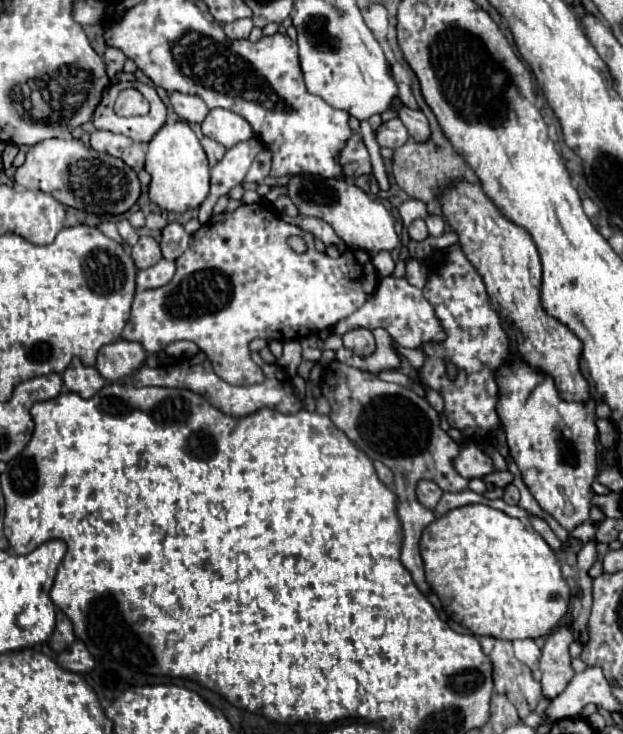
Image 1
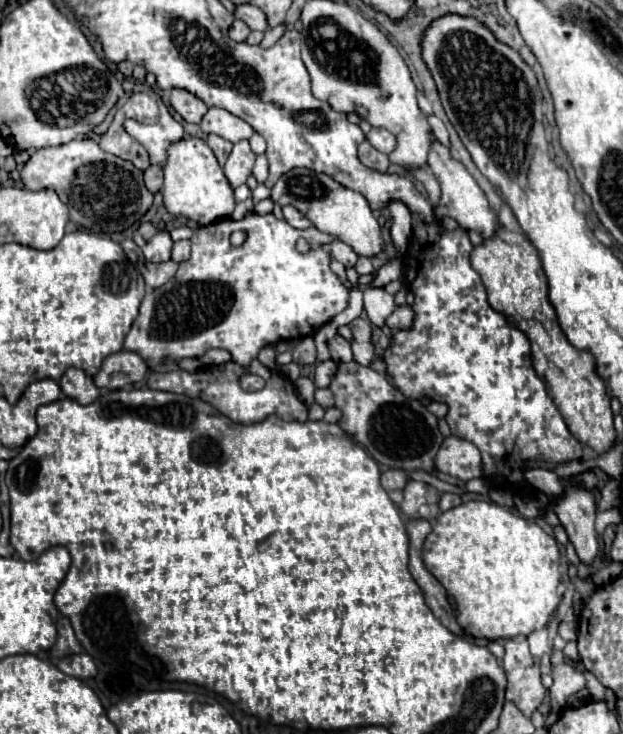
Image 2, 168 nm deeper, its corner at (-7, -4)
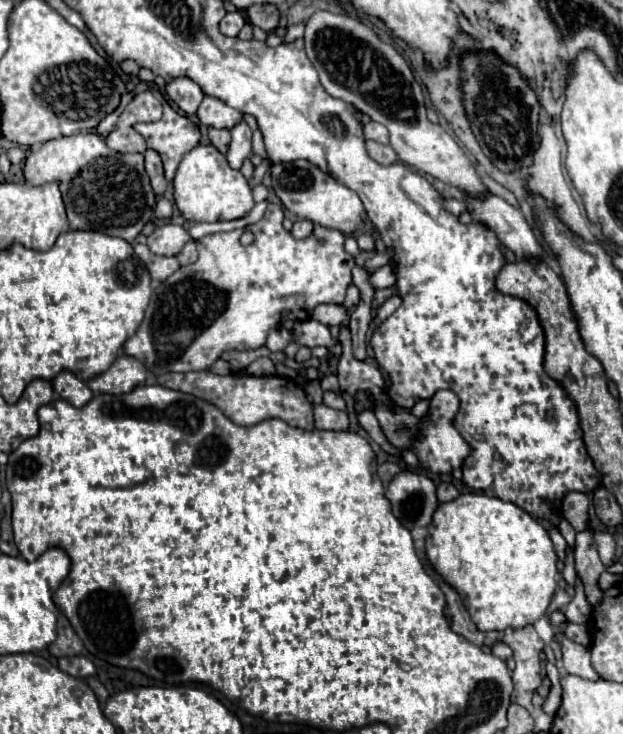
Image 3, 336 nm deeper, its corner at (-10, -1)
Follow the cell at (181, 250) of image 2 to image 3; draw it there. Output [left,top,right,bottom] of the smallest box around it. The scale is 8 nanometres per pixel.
[176,241,198,265]

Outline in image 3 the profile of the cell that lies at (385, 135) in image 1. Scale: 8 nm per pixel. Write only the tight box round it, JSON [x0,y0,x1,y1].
[364,121,388,143]

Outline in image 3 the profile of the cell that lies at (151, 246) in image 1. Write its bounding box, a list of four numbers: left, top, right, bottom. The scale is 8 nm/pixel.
[148,223,192,255]

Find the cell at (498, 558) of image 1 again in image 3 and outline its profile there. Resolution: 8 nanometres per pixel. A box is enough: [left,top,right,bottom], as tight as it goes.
[426,493,558,631]

